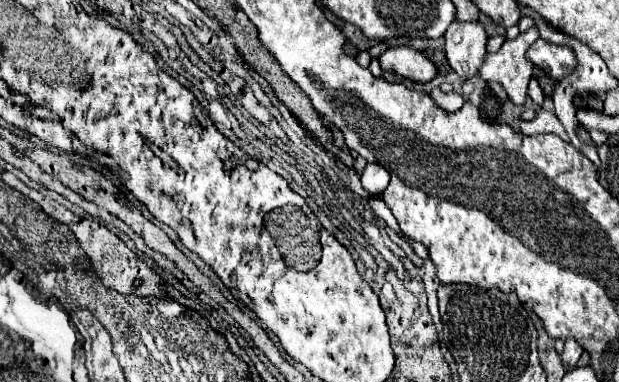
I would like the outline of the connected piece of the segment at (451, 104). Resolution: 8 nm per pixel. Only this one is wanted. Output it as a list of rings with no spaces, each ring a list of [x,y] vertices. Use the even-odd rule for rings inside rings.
[[[434,88],[434,90],[430,92],[430,96],[432,96],[434,104],[436,104],[440,110],[444,110],[444,112],[456,112],[456,110],[460,110],[462,104],[464,104],[464,100],[462,100],[462,96],[460,96],[458,92],[444,94],[440,88]]]

